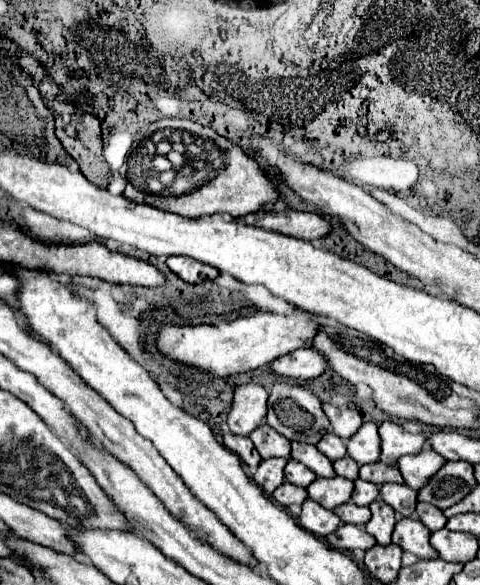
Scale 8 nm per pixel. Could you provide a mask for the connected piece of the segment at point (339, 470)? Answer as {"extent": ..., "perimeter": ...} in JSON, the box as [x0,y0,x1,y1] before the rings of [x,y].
{"extent":[333,456,359,480],"perimeter":[[[349,456],[339,458],[337,462],[333,462],[333,468],[335,468],[337,476],[349,478],[349,480],[357,480],[359,478],[359,464],[353,458],[349,458]]]}

